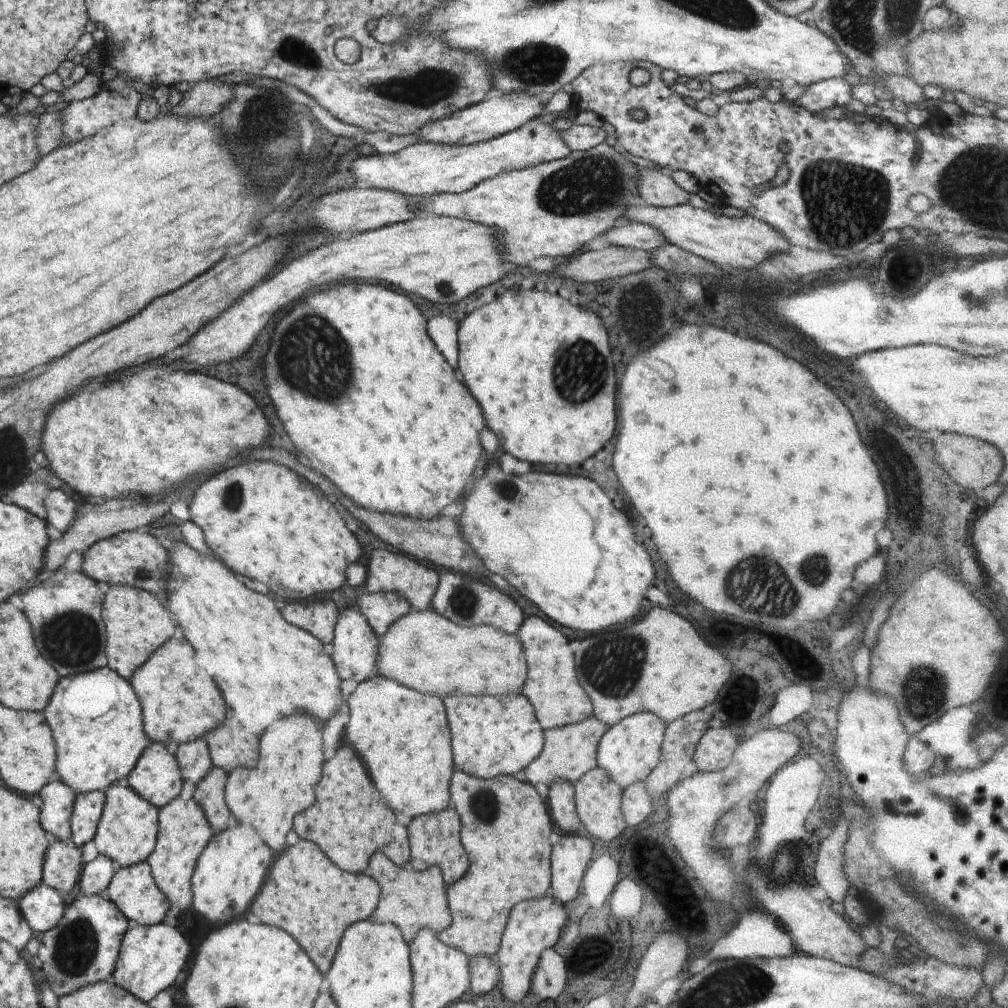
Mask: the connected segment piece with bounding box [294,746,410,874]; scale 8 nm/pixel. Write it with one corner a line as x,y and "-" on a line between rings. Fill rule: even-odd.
342,746
336,756
324,762
324,774
318,782
316,804
294,818
294,832
312,840
342,870
349,873
368,871
368,860
380,848
396,866
409,867
410,843
407,827
398,826
394,812
382,802
380,792
368,778
358,754
-
348,794
348,796
346,796

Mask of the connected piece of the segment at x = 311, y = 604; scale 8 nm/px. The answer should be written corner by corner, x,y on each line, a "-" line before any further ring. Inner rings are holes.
332,600
288,601
280,614
290,624
315,636
322,644
332,642
338,620
338,610

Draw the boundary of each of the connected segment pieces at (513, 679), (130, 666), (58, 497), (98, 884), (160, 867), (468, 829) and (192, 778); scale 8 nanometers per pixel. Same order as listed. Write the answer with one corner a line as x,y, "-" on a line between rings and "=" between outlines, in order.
411,609
406,616
399,618
378,637
378,670
377,674
396,680
406,686
434,696
452,696
452,694
466,694
466,696
488,695
508,696
521,694
528,665
524,658
524,648
518,640
518,635
506,634
490,625
463,627
450,622
432,610
416,611
=
132,586
109,587
103,602
103,620
107,629
107,666
127,681
155,651
172,638
174,624
166,612
163,599
152,592
=
52,489
50,494
46,494
44,508
46,508
47,525
53,526
60,532
64,532
72,525
78,512
76,502
60,489
=
98,855
83,870
79,893
68,905
67,914
58,926
48,932
39,932
37,952
43,964
40,977
50,984
57,997
71,995
82,987
102,982
114,972
114,962
119,958
120,944
129,929
126,916
120,912
114,901
105,897
116,864
106,856
=
176,797
170,804
159,809
158,838
154,852
148,856
147,862
151,865
155,883
164,892
170,905
186,910
192,904
191,878
197,860
212,836
214,832
204,816
204,811
193,798
183,800
=
455,769
452,772
454,776
450,778
450,804
454,807
454,810
458,812
460,816
460,840
463,844
463,847
466,849
466,854
468,855
469,868
468,872
460,879
447,887
448,894
448,906
450,909
451,919
450,926
446,930
439,932
437,934
440,938
442,944
452,946
460,952
464,952
466,956
472,958
472,956
494,956
497,954
505,926
508,922
509,914
512,908
518,904
518,902
524,902
524,900
536,900
536,898
542,898
548,888
551,887
551,866
550,858
552,854
552,844
550,843
550,834
555,831
554,822
551,818
549,808
546,805
544,798
540,797
538,792
534,789
534,785
525,782
519,781
515,776
502,776
498,775
490,779
480,779
476,776
470,776
466,772
=
203,736
192,740
192,742
179,744
175,757
180,776
184,781
188,780
195,785
213,768
209,748
204,742

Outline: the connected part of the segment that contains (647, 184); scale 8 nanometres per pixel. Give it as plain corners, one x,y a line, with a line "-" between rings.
647,168
638,172
638,192
648,206
673,207
689,204
690,193
680,187
660,168

